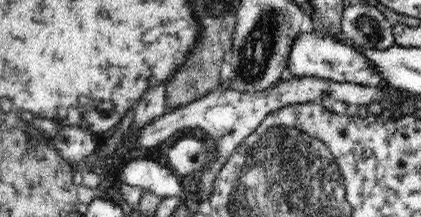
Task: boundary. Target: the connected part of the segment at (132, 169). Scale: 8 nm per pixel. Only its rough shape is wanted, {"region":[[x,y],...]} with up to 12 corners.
{"region":[[149,159],[126,162],[120,179],[157,197],[180,197],[179,176]]}

